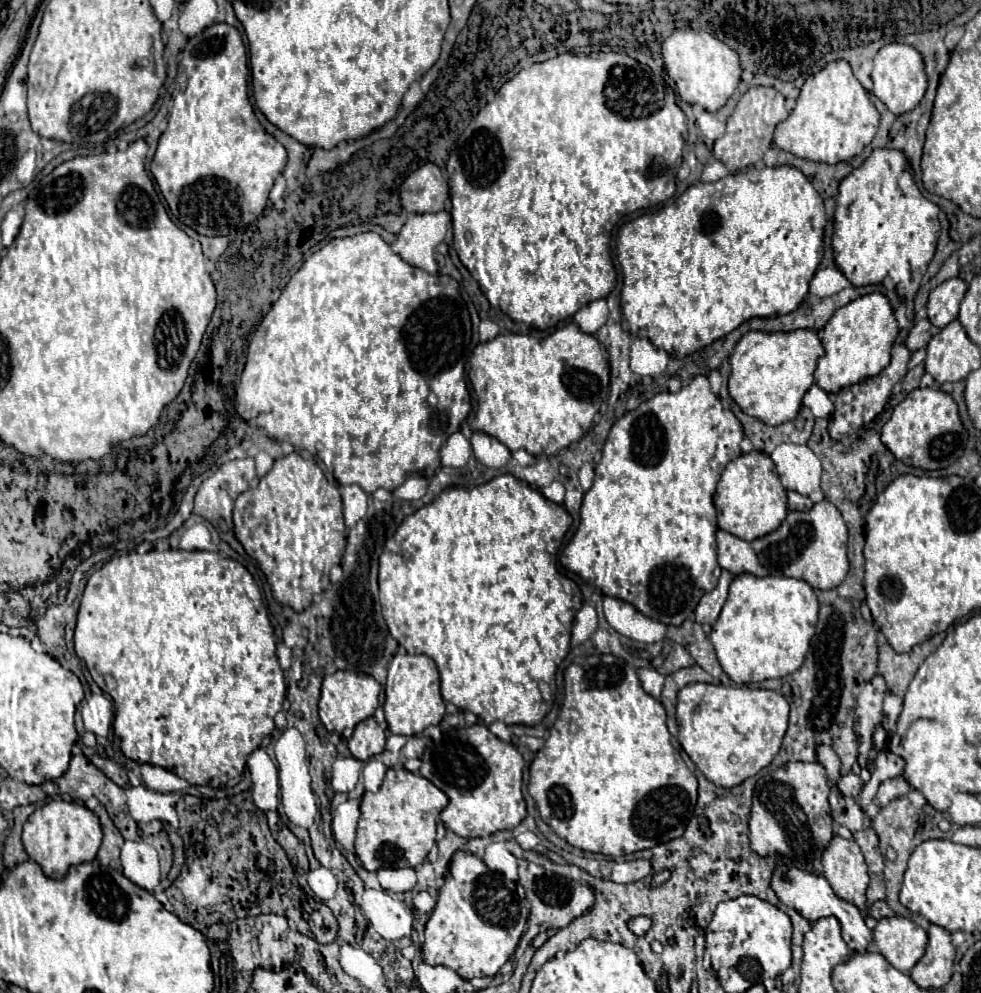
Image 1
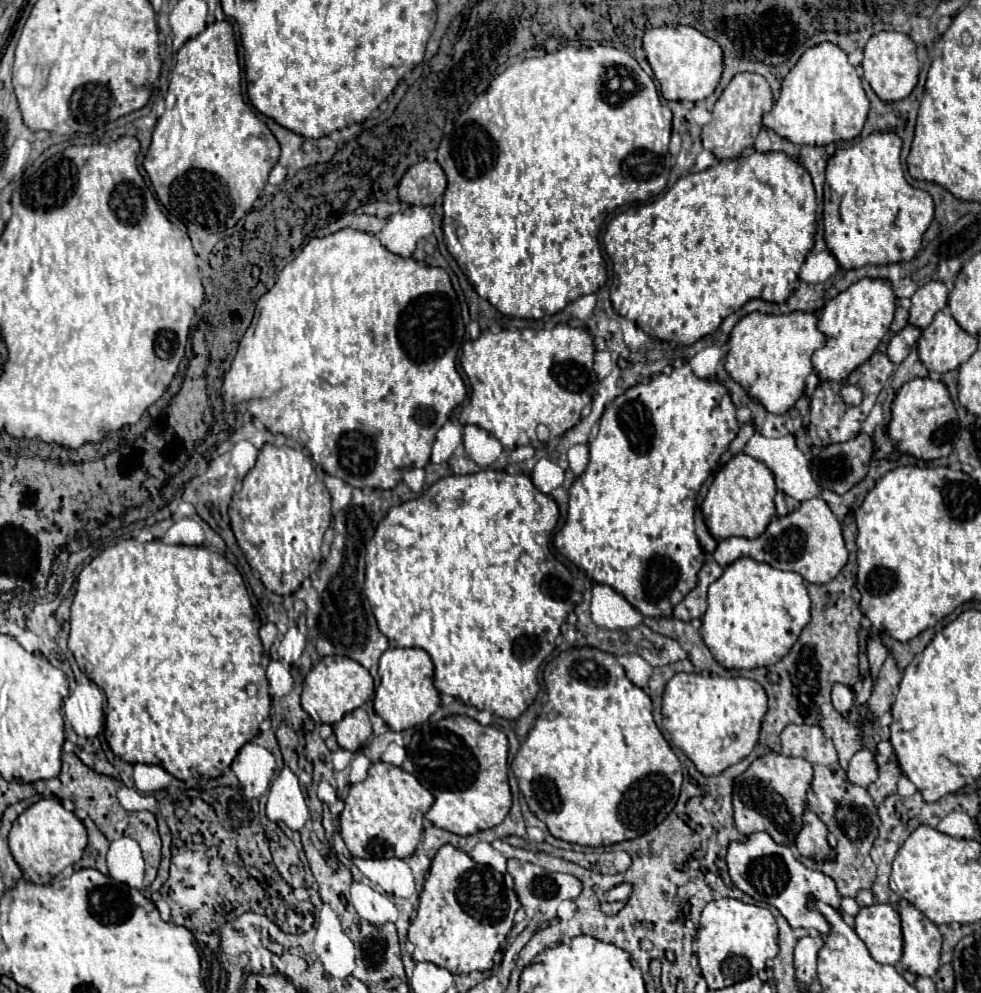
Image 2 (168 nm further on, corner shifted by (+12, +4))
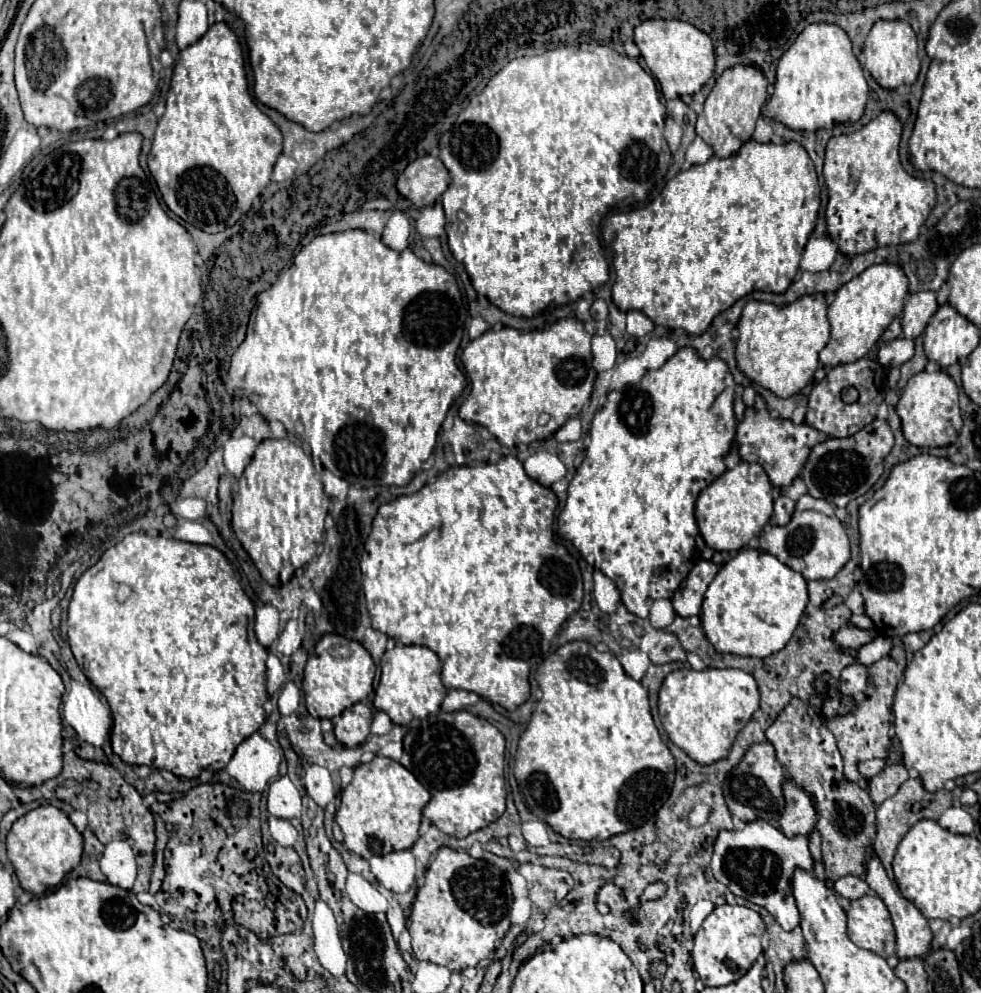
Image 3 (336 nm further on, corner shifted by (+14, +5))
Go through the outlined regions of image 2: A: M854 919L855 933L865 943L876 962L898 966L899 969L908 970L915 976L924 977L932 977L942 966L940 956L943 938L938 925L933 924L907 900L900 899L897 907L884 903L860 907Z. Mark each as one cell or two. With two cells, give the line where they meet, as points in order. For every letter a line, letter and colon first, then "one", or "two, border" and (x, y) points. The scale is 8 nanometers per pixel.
A: two, border (896, 907), (902, 935), (902, 952), (898, 966)

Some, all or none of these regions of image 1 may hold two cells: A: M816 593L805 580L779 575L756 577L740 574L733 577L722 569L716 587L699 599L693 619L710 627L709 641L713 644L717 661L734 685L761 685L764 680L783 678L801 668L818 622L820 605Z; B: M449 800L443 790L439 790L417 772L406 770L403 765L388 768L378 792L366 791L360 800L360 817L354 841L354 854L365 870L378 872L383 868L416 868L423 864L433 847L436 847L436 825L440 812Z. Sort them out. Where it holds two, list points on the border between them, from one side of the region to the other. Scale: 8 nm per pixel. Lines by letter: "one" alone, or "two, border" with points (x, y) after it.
A: two, border (734, 577), (729, 584), (726, 599), (720, 612), (710, 627)
B: one

